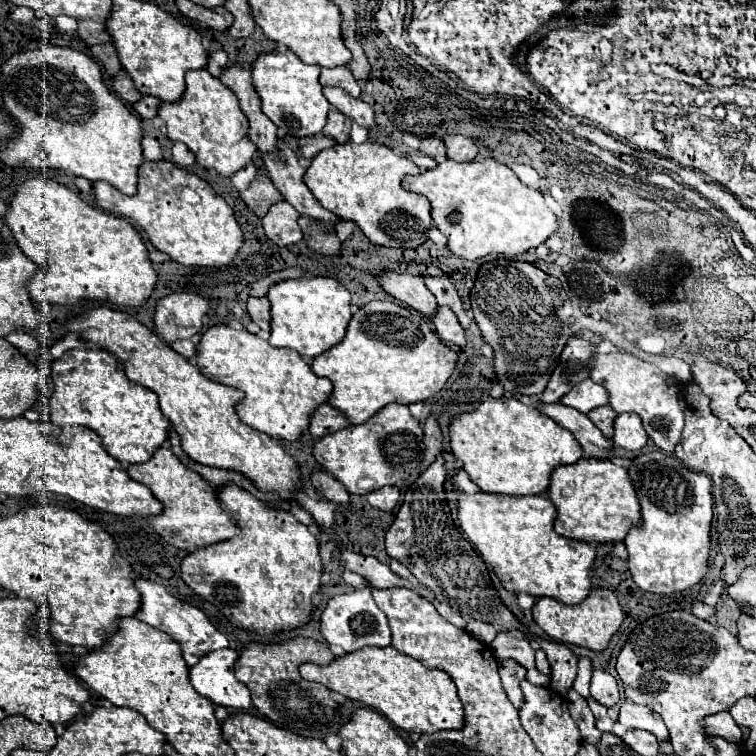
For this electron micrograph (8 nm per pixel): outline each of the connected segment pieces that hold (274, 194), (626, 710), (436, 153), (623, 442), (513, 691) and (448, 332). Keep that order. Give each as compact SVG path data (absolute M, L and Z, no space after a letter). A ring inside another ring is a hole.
M257 175L249 183L249 187L245 191L241 191L241 199L257 217L265 217L265 213L269 211L271 205L283 201L283 195L277 191L277 187L273 185L273 181L267 175Z
M625 701L619 709L619 723L625 725L627 729L645 729L651 731L659 741L667 741L669 733L663 723L663 719L649 707L635 705L631 701Z
M425 137L421 141L419 151L429 155L429 157L433 157L433 159L443 159L445 157L445 143L439 137Z
M621 413L615 419L615 435L613 441L629 451L639 451L645 447L647 443L647 435L645 429L641 425L641 417L633 415L633 413Z
M513 659L499 661L499 675L501 675L503 689L516 709L519 709L524 701L521 689L519 689L519 681L525 677L525 673L527 673L525 667Z
M437 307L437 311L429 319L433 321L441 341L453 343L457 347L465 345L465 331L457 323L457 317L453 315L453 311L449 311L449 307Z

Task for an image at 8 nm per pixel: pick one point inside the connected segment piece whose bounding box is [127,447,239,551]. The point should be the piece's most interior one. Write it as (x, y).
(192, 518)

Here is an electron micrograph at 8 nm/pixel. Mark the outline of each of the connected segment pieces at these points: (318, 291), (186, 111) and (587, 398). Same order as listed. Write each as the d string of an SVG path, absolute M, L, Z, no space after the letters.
M301 277L273 285L269 289L271 301L271 337L273 347L287 347L297 351L305 361L329 351L345 337L351 321L351 295L349 291L329 277Z
M205 69L189 71L185 79L187 89L181 101L163 103L159 111L159 117L167 123L167 137L171 141L183 141L197 155L197 163L205 169L215 169L223 177L231 177L245 169L257 153L257 145L251 143L247 135L249 121L239 107L239 99L227 85Z
M583 379L567 395L563 395L559 403L567 405L567 407L573 407L581 413L589 413L591 409L607 403L607 391L601 385L593 383L591 379Z

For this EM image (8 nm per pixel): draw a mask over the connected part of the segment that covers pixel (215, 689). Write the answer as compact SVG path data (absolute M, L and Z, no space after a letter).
M221 649L201 659L189 673L193 687L215 705L247 711L251 707L249 689L235 679L235 663L239 653Z

